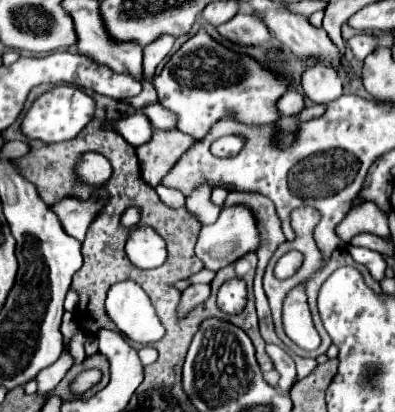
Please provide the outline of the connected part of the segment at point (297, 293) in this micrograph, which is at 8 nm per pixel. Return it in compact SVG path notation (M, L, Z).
M296 285L284 299L282 323L286 335L302 349L316 349L320 345L320 335L314 329L310 309L306 303L304 285Z

